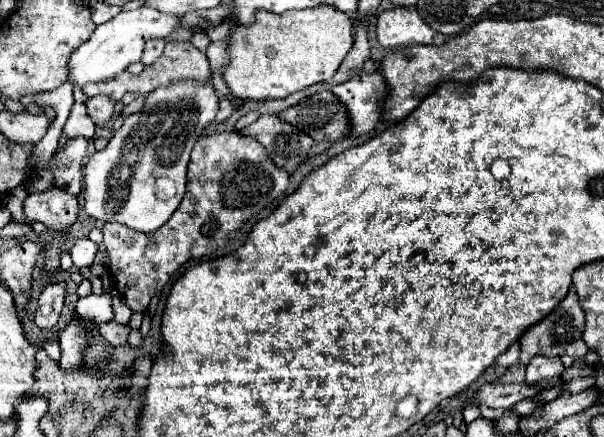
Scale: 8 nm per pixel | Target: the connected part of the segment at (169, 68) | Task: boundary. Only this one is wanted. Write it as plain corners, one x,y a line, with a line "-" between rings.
169,41
165,45
165,51
163,55
149,67
145,67
139,75
131,75
127,71
123,71
121,75
117,75
117,79
109,79
109,83
89,83
89,87
83,87
83,93
87,99
95,97
95,95
107,95
111,97
113,101
121,101
121,97
131,91
135,95
147,95
149,91
157,89
157,87
163,87
163,85
169,85
169,83
175,83
175,81
181,81
181,79
195,79
199,83
207,83
209,79
209,63
207,63
207,57
203,51
199,51
193,43
189,41

